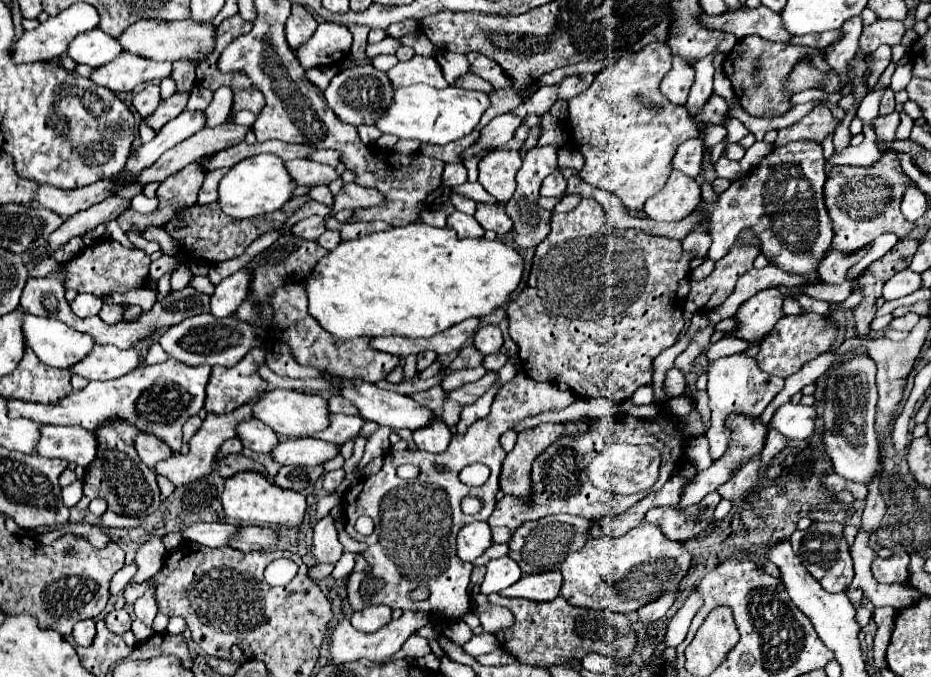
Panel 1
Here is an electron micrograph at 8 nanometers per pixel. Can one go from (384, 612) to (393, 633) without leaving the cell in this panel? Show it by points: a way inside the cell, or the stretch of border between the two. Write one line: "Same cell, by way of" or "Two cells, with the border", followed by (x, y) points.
Two cells, with the border (349, 619), (351, 625), (357, 631), (368, 634), (376, 633), (379, 629), (389, 625), (392, 620)

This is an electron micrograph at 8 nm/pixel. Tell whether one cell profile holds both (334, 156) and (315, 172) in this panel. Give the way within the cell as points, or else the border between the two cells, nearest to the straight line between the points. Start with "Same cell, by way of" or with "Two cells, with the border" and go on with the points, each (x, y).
Two cells, with the border (313, 160), (327, 165), (331, 164), (333, 167), (336, 167)

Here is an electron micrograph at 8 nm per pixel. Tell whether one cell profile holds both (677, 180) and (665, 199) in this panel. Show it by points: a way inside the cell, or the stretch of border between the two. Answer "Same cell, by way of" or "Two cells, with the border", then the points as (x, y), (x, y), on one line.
Same cell, by way of (677, 194)

